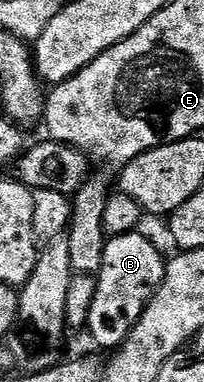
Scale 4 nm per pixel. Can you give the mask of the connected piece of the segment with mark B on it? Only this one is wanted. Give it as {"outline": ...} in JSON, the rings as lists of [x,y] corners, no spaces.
{"outline":[[[140,230],[127,232],[121,236],[107,237],[104,241],[102,266],[99,272],[95,273],[94,302],[90,302],[90,314],[86,325],[86,332],[92,335],[93,342],[100,348],[115,350],[124,343],[124,339],[132,333],[134,326],[142,318],[153,292],[164,281],[166,256],[156,249],[156,244],[150,237],[143,236],[142,233]]]}

